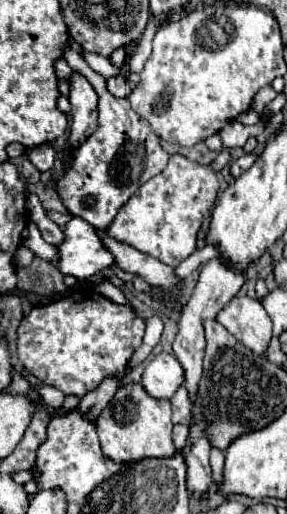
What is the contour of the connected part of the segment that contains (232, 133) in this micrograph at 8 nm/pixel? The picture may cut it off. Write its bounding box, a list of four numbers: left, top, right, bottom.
[220,121,268,147]

